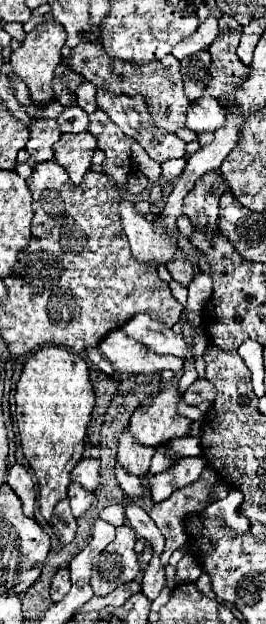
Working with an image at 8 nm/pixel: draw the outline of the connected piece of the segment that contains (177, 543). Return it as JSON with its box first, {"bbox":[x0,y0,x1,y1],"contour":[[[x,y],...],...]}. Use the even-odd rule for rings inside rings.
{"bbox":[150,481,208,565],"contour":[[[196,481],[184,489],[174,491],[166,501],[158,503],[152,511],[150,517],[166,537],[166,547],[160,555],[162,565],[168,565],[170,555],[180,549],[186,541],[186,529],[182,525],[182,519],[192,513],[192,511],[202,511],[208,505],[208,487],[204,481]]]}

